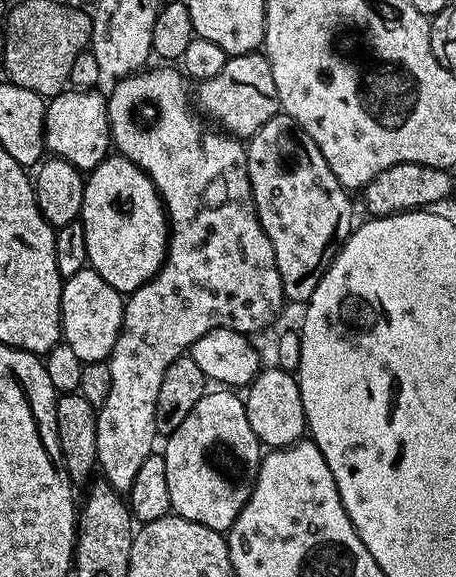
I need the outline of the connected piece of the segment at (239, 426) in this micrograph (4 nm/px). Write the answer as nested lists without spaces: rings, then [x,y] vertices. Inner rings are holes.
[[[211,389],[180,428],[165,439],[168,496],[173,513],[213,530],[229,531],[254,491],[264,447],[248,424],[245,401],[233,389]]]

